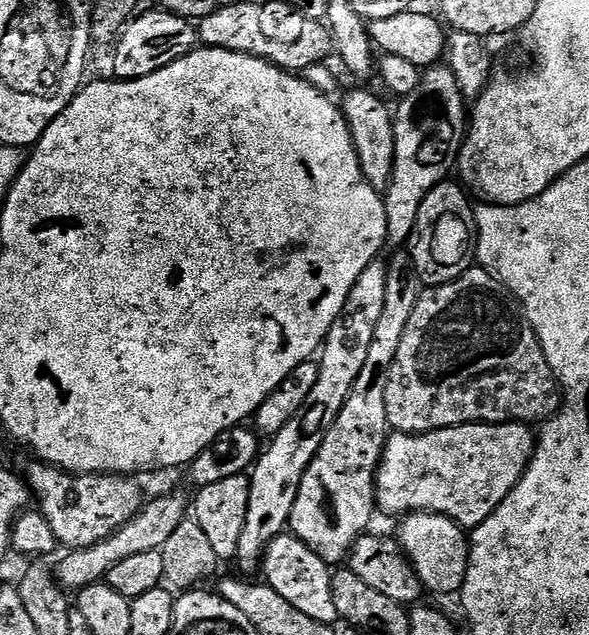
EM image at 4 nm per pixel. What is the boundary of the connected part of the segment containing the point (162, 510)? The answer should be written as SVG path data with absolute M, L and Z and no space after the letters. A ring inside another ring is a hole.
M169 493L166 497L157 497L153 505L146 504L126 525L122 525L110 537L87 549L75 549L66 552L65 558L55 565L55 576L69 591L80 591L88 585L96 585L108 578L111 567L123 563L131 555L143 555L143 551L161 549L171 539L171 534L179 528L191 513L191 501L181 493Z

